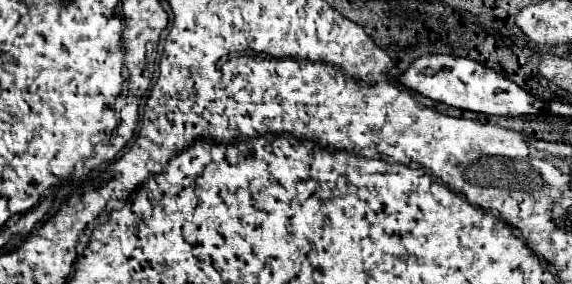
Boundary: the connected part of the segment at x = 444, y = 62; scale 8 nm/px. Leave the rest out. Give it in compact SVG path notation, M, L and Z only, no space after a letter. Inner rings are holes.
M441 53L421 55L405 69L405 73L399 77L399 81L405 87L409 87L433 101L441 101L441 103L447 103L457 109L467 109L467 111L477 111L477 113L487 113L487 115L517 117L517 115L535 115L535 113L541 113L543 109L547 109L545 101L541 101L535 95L521 89L507 75L503 75L479 61L473 61L467 57L457 57L457 55L441 55Z

